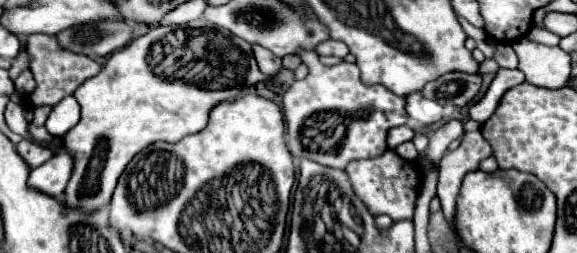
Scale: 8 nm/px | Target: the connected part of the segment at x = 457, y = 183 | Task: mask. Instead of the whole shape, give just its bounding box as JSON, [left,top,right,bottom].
[437,131,491,231]

